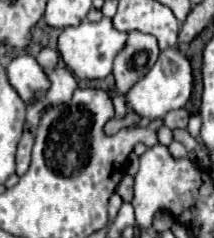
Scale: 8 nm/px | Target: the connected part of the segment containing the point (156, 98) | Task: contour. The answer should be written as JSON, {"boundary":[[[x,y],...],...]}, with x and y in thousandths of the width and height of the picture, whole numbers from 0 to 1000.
{"boundary":[[[818,193],[818,202],[780,202],[752,218],[724,277],[575,395],[575,420],[584,420],[584,445],[640,471],[659,496],[762,504],[780,471],[864,445],[864,429],[893,403],[893,370],[902,370],[902,319],[893,319],[883,244],[855,227],[836,193]]]}

